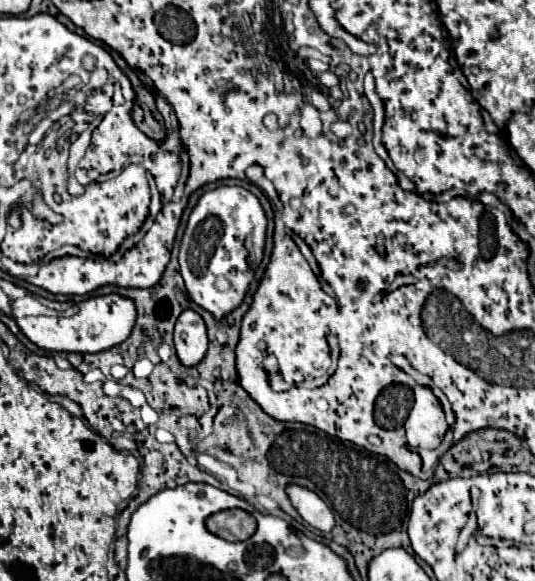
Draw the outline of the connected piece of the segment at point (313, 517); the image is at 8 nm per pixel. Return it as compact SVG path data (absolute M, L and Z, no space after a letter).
M295 483L287 485L285 493L291 499L291 503L297 509L297 513L309 525L313 525L313 527L317 527L321 531L331 531L333 529L333 525L335 525L333 513L331 513L331 509L327 507L327 503L317 493L313 493L307 487L299 487Z

